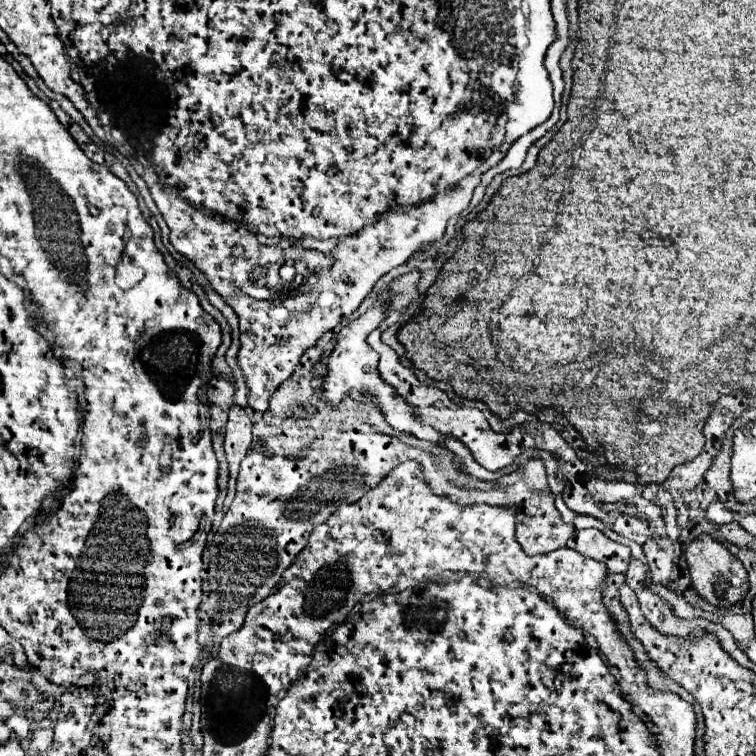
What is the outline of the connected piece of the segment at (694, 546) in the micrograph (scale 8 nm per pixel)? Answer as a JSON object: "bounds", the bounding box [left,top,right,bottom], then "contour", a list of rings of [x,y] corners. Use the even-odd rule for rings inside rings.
{"bounds":[684,535,750,607],"contour":[[[700,535],[698,539],[694,539],[690,545],[686,545],[684,557],[686,557],[688,569],[690,569],[692,589],[710,605],[732,607],[732,605],[740,603],[744,599],[744,595],[748,595],[750,585],[748,585],[748,575],[742,567],[742,563],[738,559],[732,559],[728,549],[722,543],[716,543],[712,537]]]}

